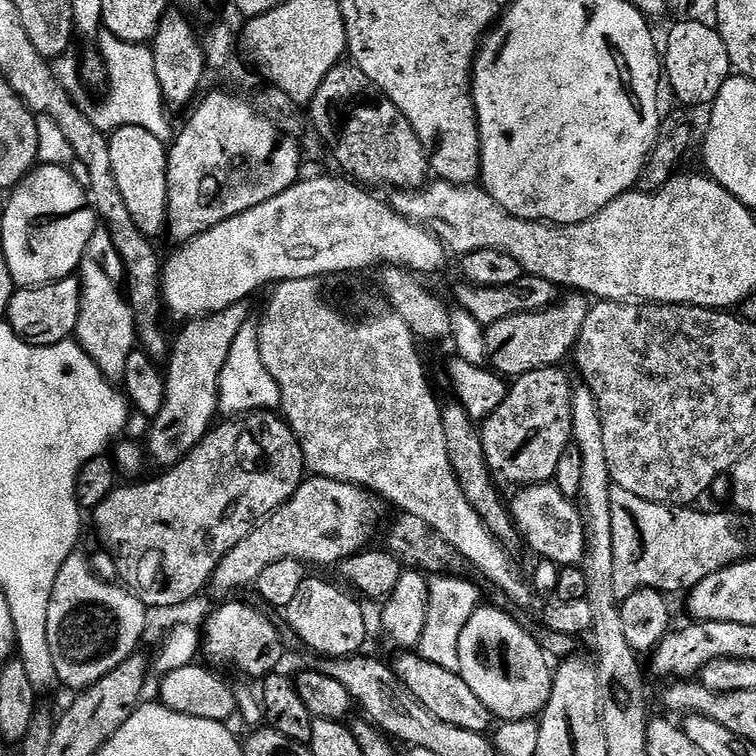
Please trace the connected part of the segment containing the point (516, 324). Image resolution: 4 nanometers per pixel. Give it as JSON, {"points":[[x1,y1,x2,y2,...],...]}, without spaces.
{"points":[[568,294,541,312,523,312,487,325,486,352,490,360,492,356,491,367,505,378,515,378,530,370,559,365,567,356,569,359,582,334,589,307,589,297]]}

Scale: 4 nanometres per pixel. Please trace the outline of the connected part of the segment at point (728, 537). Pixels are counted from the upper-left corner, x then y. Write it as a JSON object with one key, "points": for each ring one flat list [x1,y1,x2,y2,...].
{"points":[[613,486,610,490,610,522,614,538,614,594,617,601,624,600,639,588,653,588,665,594,691,592,702,578,720,568,729,568,749,555,748,540,740,529,737,517,728,512,699,512,696,506,673,506,650,502]]}

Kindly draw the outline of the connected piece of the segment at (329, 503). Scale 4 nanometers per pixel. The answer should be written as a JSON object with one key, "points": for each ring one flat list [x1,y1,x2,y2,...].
{"points":[[309,475,301,480,298,490,290,499,278,509,274,514,270,514,263,522,257,524,222,562,214,570,210,581,211,591,216,591,220,598,228,598,231,592,236,592,239,588,255,585,258,574,266,570,273,562,282,562,282,558,294,558,300,560,306,566,312,564,332,564,339,566,348,556,356,556,359,552,365,551,368,544,376,536,376,531,380,528,380,523,384,520,385,501,375,492,370,492,366,488,361,488,359,484,351,484,345,480,335,480,325,476]]}

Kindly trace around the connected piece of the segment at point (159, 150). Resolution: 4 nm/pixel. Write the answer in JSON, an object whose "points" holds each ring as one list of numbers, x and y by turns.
{"points":[[122,126,107,137,107,142,114,178,130,209,130,216,146,235,156,238,168,223,168,148,165,141,154,138,154,134,142,130,142,126]]}

